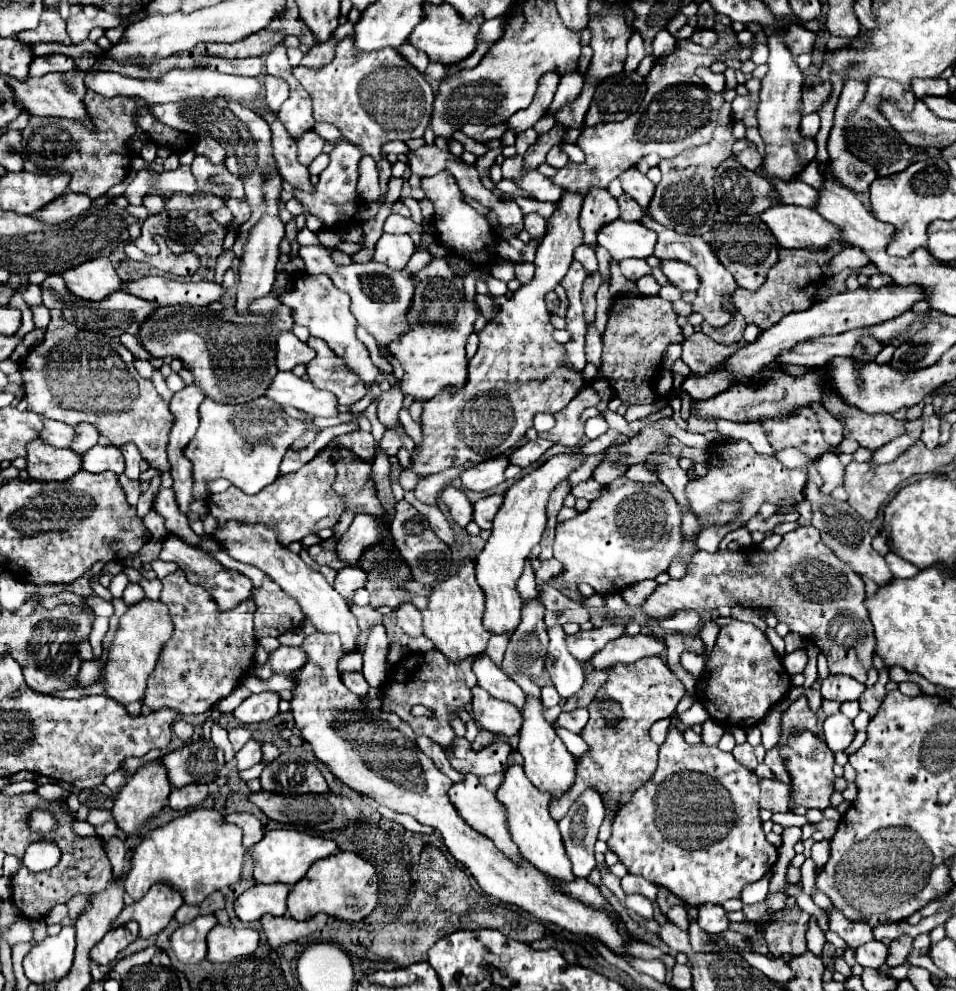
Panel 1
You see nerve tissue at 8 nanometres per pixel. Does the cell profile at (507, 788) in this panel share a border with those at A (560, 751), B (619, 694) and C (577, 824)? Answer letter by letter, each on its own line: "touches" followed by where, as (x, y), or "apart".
A: touches (535, 785)
B: touches (550, 811)
C: touches (564, 849)

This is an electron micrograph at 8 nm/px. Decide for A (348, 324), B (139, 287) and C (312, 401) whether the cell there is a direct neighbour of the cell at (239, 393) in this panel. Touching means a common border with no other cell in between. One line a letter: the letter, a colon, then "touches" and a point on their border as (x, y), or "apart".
A: touches (291, 309)
B: touches (181, 303)
C: touches (271, 382)

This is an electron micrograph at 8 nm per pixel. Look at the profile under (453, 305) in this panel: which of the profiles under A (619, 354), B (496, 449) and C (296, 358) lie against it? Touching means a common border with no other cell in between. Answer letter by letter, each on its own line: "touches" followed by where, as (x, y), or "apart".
A: apart
B: touches (448, 388)
C: apart

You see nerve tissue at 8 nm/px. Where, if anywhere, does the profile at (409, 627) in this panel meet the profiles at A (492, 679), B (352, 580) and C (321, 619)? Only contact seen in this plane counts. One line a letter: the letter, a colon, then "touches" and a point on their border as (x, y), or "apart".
A: apart
B: apart
C: apart

